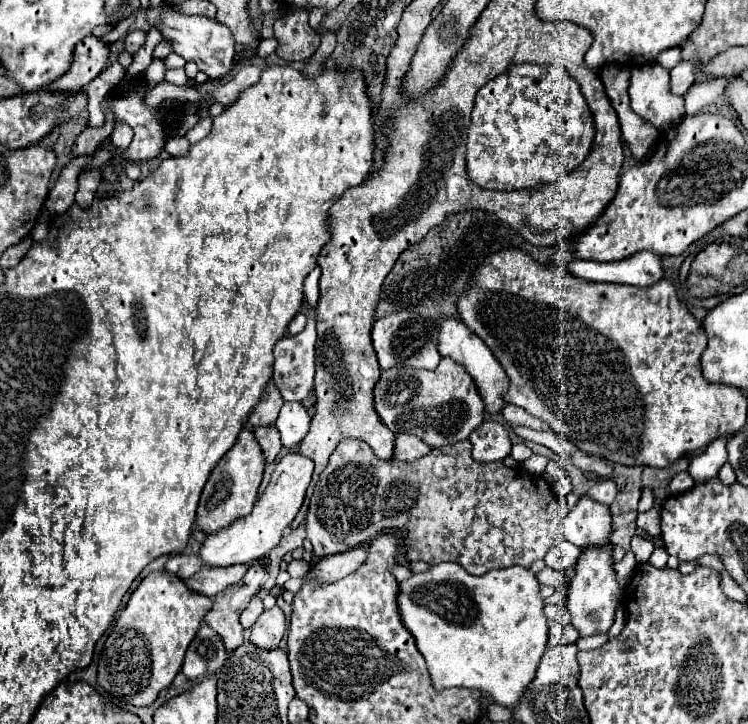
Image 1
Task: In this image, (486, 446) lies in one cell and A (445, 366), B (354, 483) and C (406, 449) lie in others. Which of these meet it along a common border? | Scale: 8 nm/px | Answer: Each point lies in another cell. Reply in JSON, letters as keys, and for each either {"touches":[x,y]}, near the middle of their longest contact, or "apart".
{"A":{"touches":[475,429]},"B":{"touches":[476,459]},"C":"apart"}

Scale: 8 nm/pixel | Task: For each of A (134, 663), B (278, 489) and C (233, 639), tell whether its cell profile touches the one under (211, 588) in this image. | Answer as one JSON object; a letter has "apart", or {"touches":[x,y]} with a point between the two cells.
{"A":{"touches":[195,591]},"B":{"touches":[227,566]},"C":{"touches":[233,583]}}

